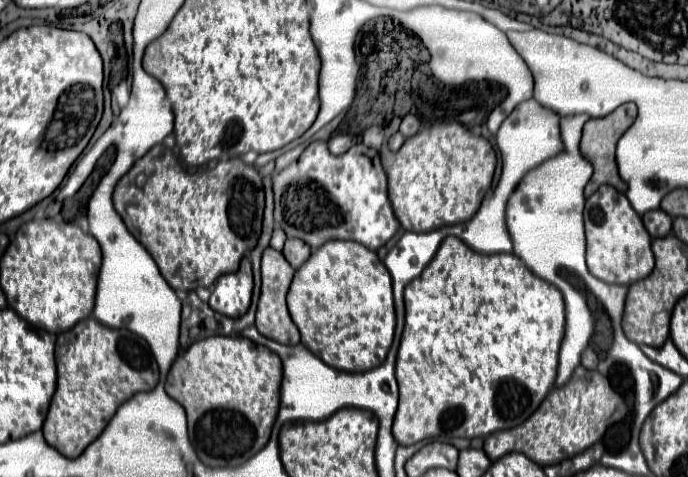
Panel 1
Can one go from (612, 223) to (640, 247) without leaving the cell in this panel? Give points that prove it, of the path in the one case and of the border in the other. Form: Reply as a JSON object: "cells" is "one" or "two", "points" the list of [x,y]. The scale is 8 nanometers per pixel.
{"cells":"one","points":[[626,240]]}

